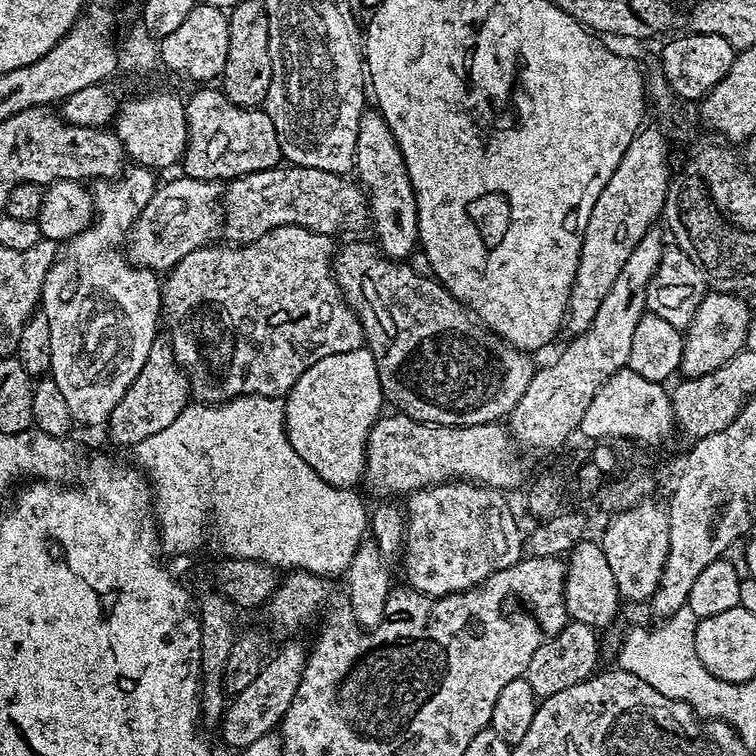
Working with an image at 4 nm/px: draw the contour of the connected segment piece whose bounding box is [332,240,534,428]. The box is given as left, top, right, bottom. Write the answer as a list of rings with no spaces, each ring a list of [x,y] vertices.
[[[356,240],[333,255],[332,274],[344,300],[360,320],[366,347],[377,362],[385,401],[392,403],[397,413],[446,428],[495,424],[503,421],[518,398],[526,394],[534,371],[533,357],[485,328],[431,275],[413,268],[411,263],[389,260],[375,243],[364,240]]]

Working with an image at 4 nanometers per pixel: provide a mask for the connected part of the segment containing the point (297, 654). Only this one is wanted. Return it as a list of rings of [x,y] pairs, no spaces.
[[[288,640],[276,656],[263,661],[258,678],[246,686],[246,690],[235,693],[230,703],[224,709],[224,717],[221,720],[218,732],[224,735],[224,740],[233,750],[239,750],[250,746],[250,742],[258,742],[258,738],[269,735],[284,719],[286,710],[290,708],[290,702],[294,700],[294,694],[298,688],[298,682],[302,682],[302,670],[306,659],[305,649],[299,648],[294,641]]]

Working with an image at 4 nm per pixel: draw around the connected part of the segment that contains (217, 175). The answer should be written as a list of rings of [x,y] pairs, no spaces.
[[[200,86],[196,93],[187,97],[184,109],[188,123],[188,145],[182,161],[183,175],[195,180],[214,180],[227,182],[237,176],[254,174],[258,170],[270,170],[281,163],[278,130],[274,130],[274,122],[270,122],[270,114],[263,107],[243,108],[224,95],[216,86]]]

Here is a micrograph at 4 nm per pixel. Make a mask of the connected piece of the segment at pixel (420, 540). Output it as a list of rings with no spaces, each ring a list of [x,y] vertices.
[[[450,480],[446,484],[434,484],[430,488],[420,488],[417,492],[407,493],[408,508],[406,504],[402,557],[404,556],[404,566],[408,570],[407,583],[415,592],[421,592],[427,596],[449,596],[455,592],[464,592],[468,588],[474,588],[477,584],[481,584],[482,581],[493,576],[498,570],[506,570],[522,559],[526,552],[526,536],[523,531],[520,533],[520,524],[516,521],[516,516],[512,513],[512,508],[504,496],[507,495],[501,489],[485,488],[467,480]]]

